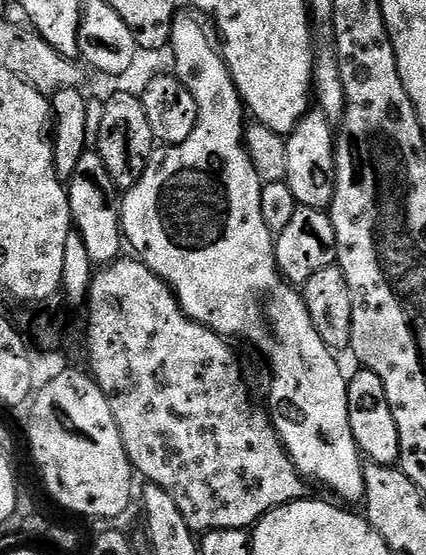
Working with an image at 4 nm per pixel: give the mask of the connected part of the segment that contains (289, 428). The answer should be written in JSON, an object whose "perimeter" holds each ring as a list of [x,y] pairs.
{"perimeter":[[[182,16],[171,25],[169,53],[175,59],[174,75],[191,91],[199,107],[197,126],[185,142],[168,147],[160,160],[148,160],[141,178],[132,188],[126,189],[121,200],[124,241],[144,266],[171,287],[181,310],[193,322],[212,328],[224,338],[252,336],[257,343],[263,344],[267,336],[259,323],[263,316],[267,319],[271,327],[271,345],[267,348],[271,355],[271,397],[266,407],[271,424],[287,457],[295,463],[296,470],[304,478],[324,484],[332,492],[332,497],[340,496],[335,498],[355,506],[365,494],[365,474],[364,461],[349,426],[348,377],[345,372],[343,376],[342,366],[335,361],[336,353],[321,338],[321,334],[317,334],[302,295],[284,280],[275,260],[273,232],[271,236],[271,228],[263,217],[264,181],[260,180],[247,153],[243,120],[245,105],[235,89],[231,72],[223,61],[220,49],[211,45],[206,30],[194,24],[189,17]]]}

